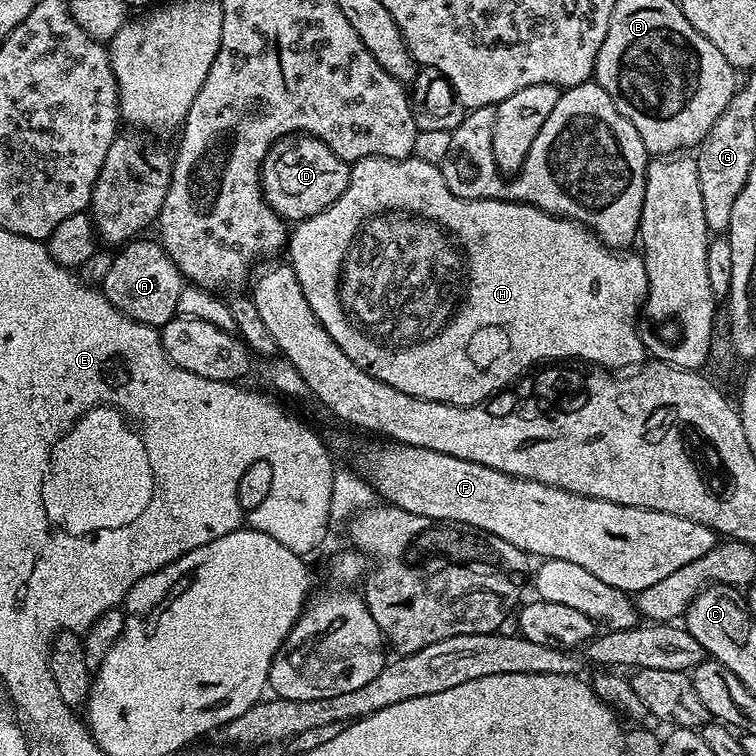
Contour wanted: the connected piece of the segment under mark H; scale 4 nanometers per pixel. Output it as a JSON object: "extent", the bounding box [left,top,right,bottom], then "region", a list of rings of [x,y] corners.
{"extent":[286,155,648,408],"region":[[[411,155],[406,160],[391,160],[385,156],[365,156],[364,159],[355,161],[351,165],[351,169],[350,182],[343,194],[326,210],[299,221],[291,229],[286,245],[286,253],[288,252],[289,257],[287,256],[287,259],[290,261],[294,274],[302,286],[302,294],[306,298],[306,302],[310,302],[310,310],[314,310],[314,314],[318,314],[318,322],[322,322],[322,326],[326,326],[326,334],[330,334],[330,338],[334,338],[334,342],[338,342],[338,346],[342,346],[346,358],[350,358],[358,367],[366,370],[366,374],[386,382],[386,386],[394,386],[394,390],[402,390],[402,394],[410,394],[414,398],[426,398],[434,402],[446,402],[447,404],[467,408],[470,404],[483,404],[485,400],[495,396],[497,392],[507,389],[513,381],[523,377],[529,371],[527,368],[531,364],[536,364],[539,360],[548,360],[544,362],[582,360],[609,370],[632,370],[645,363],[646,340],[643,335],[640,337],[640,332],[636,329],[636,316],[638,320],[644,306],[644,297],[648,286],[648,277],[644,275],[643,255],[636,253],[635,256],[635,251],[632,250],[617,251],[617,249],[610,248],[603,244],[593,232],[589,232],[583,224],[578,224],[575,220],[568,220],[564,216],[552,216],[549,212],[543,212],[541,208],[535,208],[529,204],[519,204],[517,200],[467,200],[466,198],[458,198],[458,194],[450,194],[450,186],[446,186],[446,182],[440,173],[440,165],[419,160],[417,156]]]}

